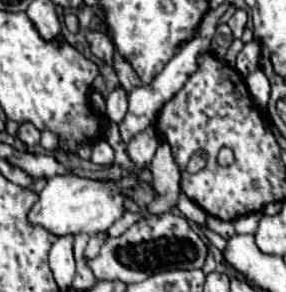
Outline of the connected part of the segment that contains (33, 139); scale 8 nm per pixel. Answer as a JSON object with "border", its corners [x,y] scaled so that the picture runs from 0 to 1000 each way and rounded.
{"border":[[[73,421],[73,435],[66,435],[66,462],[59,462],[87,497],[129,497],[136,490],[136,476],[143,476],[143,449],[136,442],[122,442],[108,421]]]}

